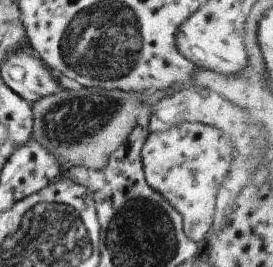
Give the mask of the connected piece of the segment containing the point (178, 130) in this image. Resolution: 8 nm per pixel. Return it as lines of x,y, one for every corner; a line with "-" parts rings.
186,122
166,131
150,133
141,149
141,162
148,186
157,191
183,218
183,232
190,241
204,245
215,214
216,196
233,160
231,140
211,125

